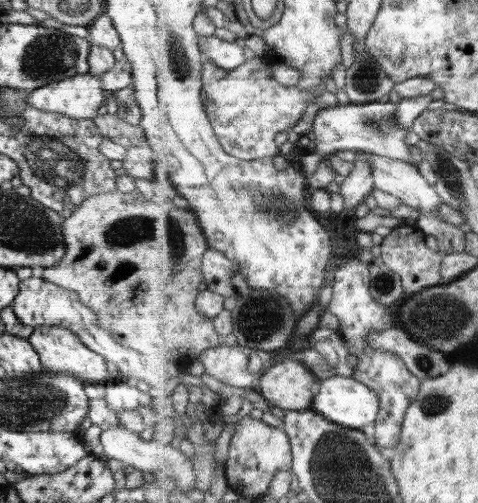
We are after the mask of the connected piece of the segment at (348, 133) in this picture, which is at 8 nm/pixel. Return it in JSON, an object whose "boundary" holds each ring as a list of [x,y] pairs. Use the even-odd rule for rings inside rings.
{"boundary":[[[390,101],[325,107],[314,121],[313,130],[319,133],[319,137],[317,137],[319,152],[327,158],[338,151],[351,150],[357,153],[357,151],[363,150],[385,157],[393,157],[393,159],[403,159],[403,161],[409,161],[420,167],[421,162],[415,162],[415,159],[411,157],[411,145],[407,143],[407,135],[413,129],[405,128],[399,122],[397,111],[399,111],[399,103]]]}

